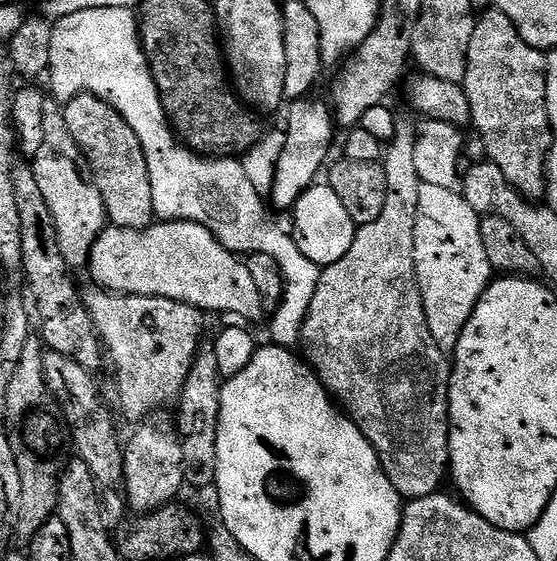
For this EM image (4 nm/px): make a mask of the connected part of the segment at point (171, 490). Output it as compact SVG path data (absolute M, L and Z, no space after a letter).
M145 421L133 436L129 443L124 444L125 453L125 478L123 488L129 498L130 512L138 516L147 515L150 511L157 511L161 507L167 507L178 498L181 487L186 486L185 466L183 465L183 449L181 440L172 426L165 423L153 423L157 421Z

